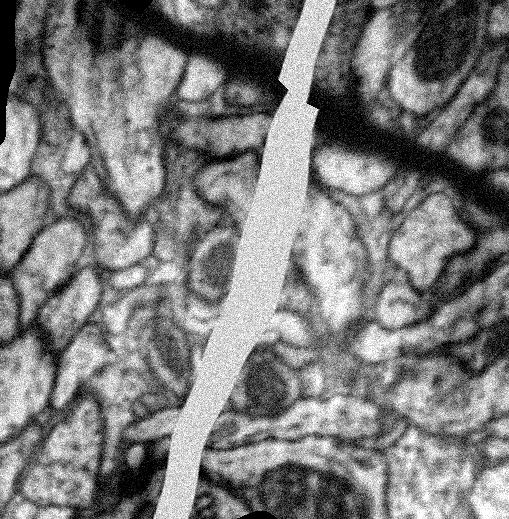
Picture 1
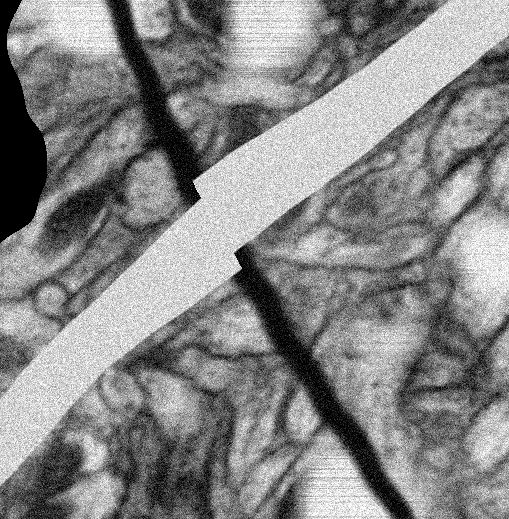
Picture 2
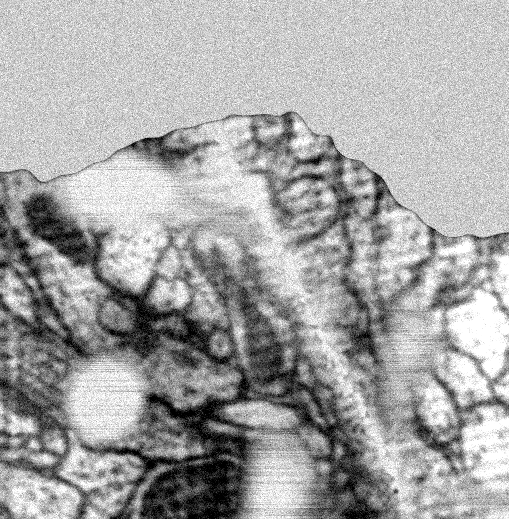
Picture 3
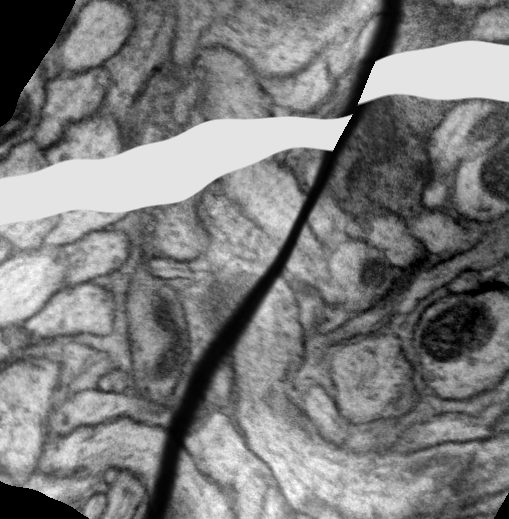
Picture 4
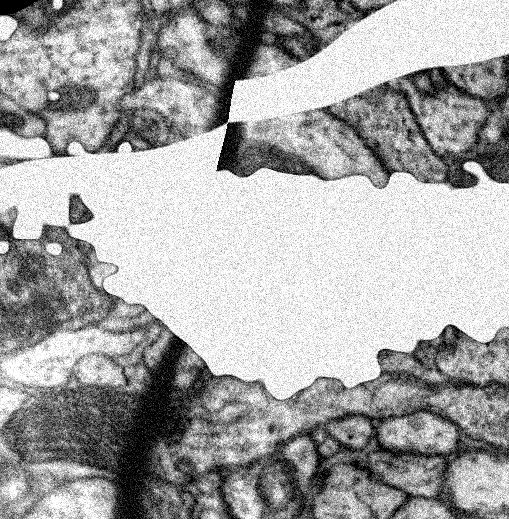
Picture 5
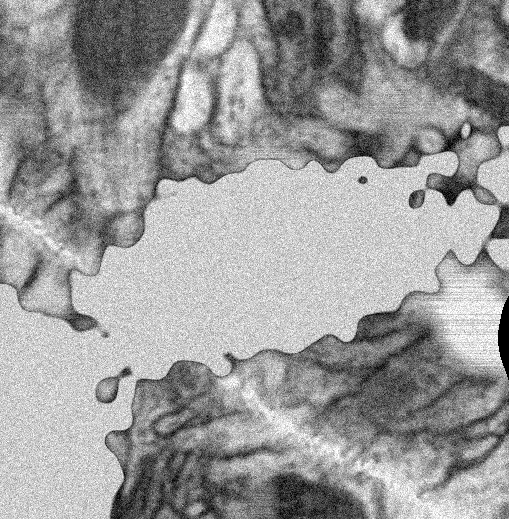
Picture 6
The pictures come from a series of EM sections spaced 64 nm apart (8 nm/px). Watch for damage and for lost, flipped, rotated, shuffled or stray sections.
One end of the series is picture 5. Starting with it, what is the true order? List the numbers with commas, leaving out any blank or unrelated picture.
5, 3, 2, 6, 1, 4

